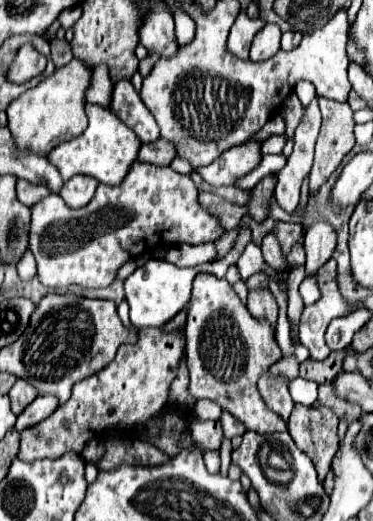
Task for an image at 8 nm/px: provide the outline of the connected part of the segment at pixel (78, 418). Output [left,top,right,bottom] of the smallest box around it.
[18,328,186,462]

